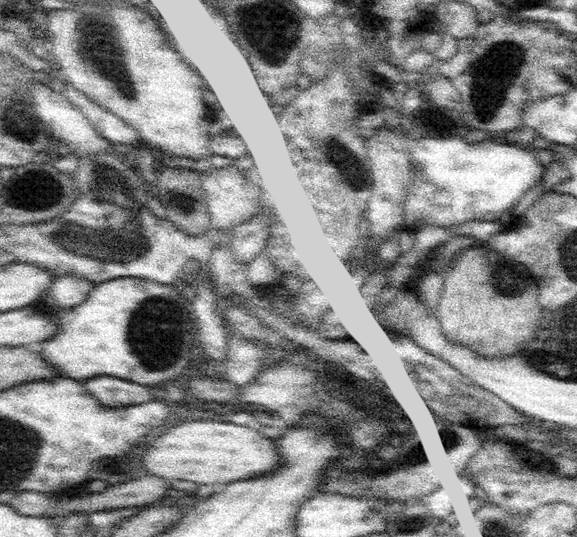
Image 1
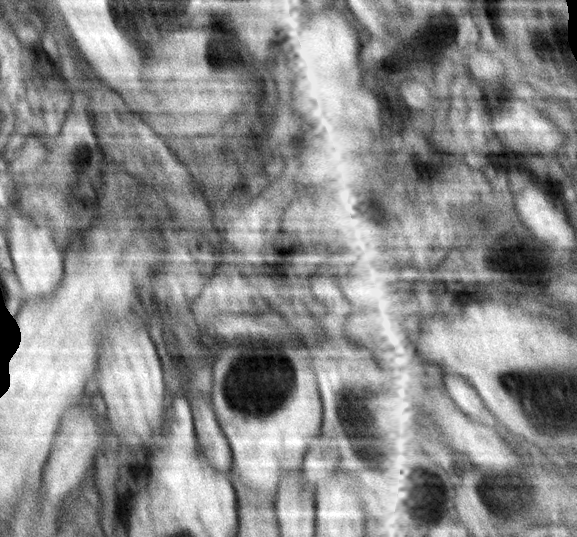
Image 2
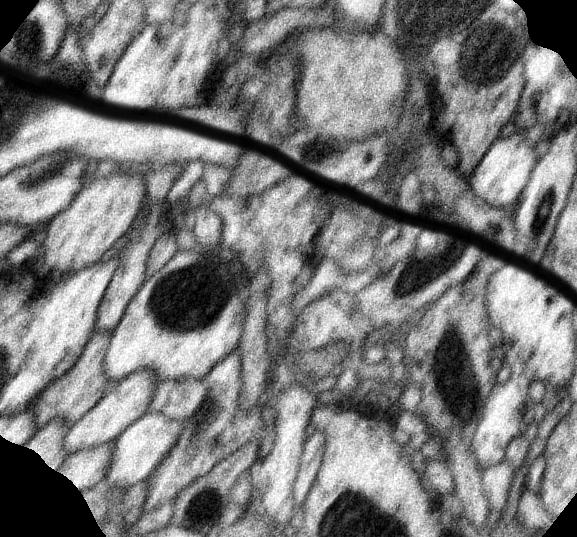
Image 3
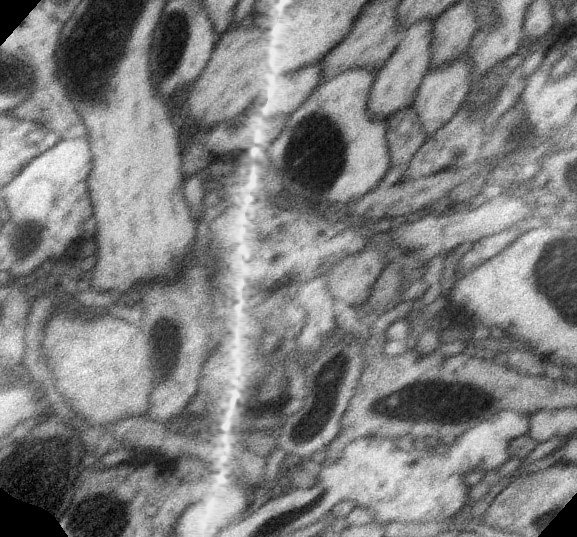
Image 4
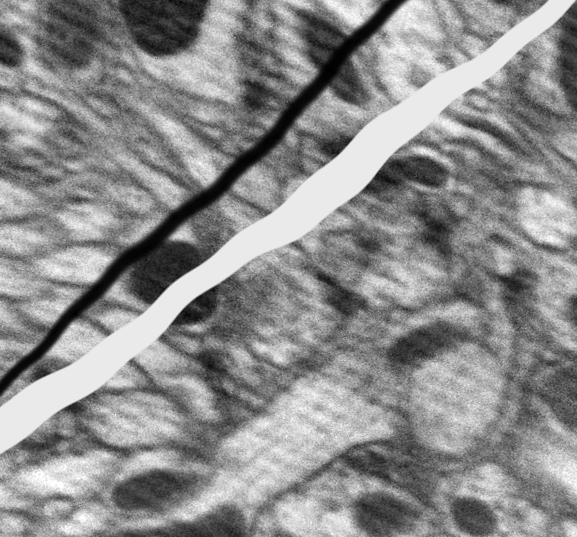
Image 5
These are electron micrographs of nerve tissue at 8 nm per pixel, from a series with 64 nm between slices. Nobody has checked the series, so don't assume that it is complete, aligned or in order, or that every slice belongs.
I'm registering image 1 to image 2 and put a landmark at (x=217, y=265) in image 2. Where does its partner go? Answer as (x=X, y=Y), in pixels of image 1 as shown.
(x=283, y=347)

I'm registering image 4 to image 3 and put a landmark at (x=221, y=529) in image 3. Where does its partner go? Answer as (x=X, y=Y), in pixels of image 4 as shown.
(x=539, y=148)

